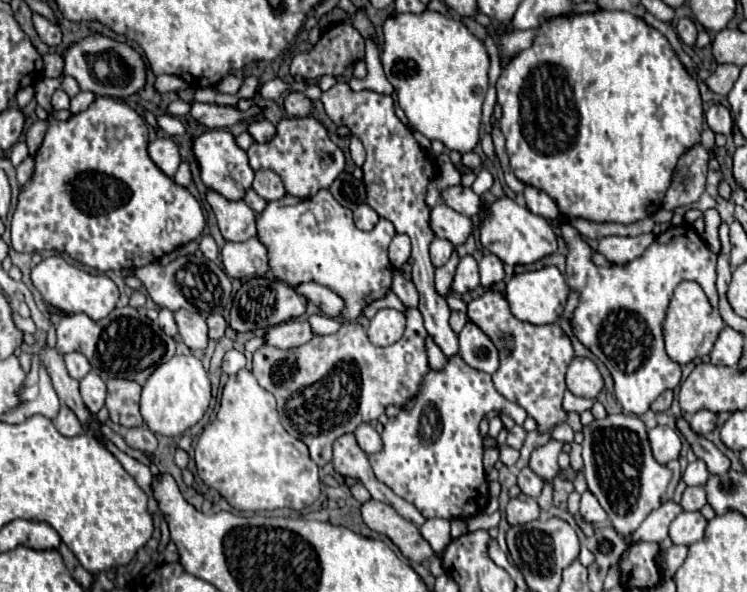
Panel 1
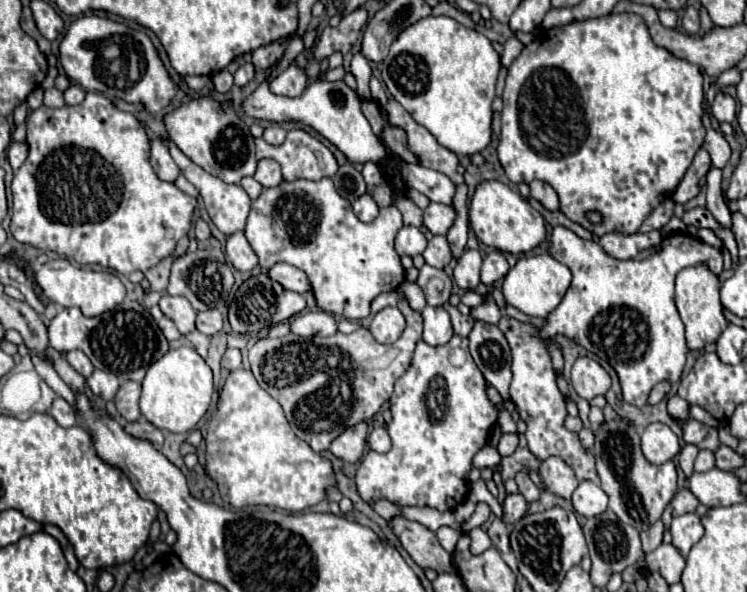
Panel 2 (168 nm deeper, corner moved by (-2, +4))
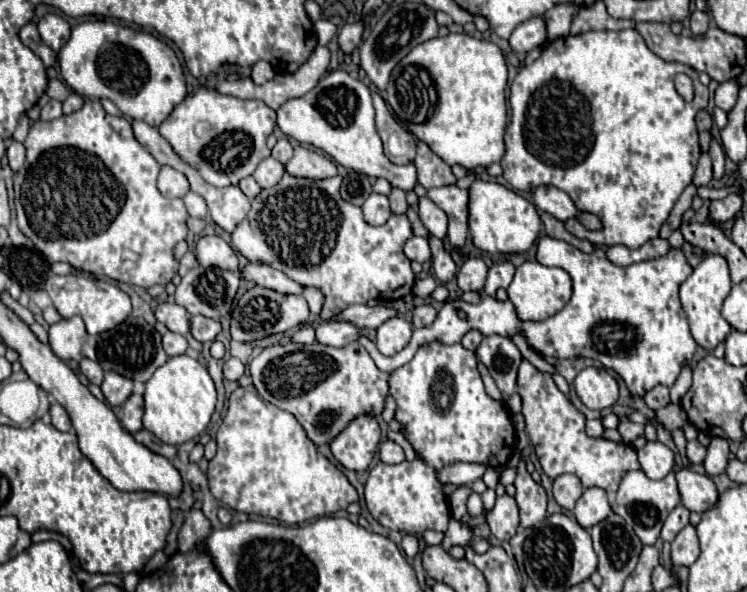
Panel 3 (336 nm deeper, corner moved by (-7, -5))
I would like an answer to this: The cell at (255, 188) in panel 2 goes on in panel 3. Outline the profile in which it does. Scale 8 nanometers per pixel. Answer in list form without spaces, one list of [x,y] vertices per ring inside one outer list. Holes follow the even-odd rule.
[[[253,176],[243,178],[243,180],[239,182],[239,188],[243,190],[243,194],[245,194],[249,200],[253,200],[253,198],[261,192],[261,188],[259,188],[259,184],[253,180]]]

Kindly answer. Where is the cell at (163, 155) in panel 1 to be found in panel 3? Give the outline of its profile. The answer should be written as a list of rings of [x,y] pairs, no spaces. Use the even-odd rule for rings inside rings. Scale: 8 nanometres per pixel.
[[[163,166],[159,172],[159,192],[167,198],[183,198],[189,192],[187,178],[171,166]]]

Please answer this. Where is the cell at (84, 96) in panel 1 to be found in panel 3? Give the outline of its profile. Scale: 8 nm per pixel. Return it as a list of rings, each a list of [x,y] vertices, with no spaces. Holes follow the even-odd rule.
[[[71,92],[71,94],[67,96],[67,100],[63,102],[63,112],[65,112],[65,114],[71,114],[71,112],[77,112],[81,106],[83,106],[83,98],[81,98],[79,94]]]

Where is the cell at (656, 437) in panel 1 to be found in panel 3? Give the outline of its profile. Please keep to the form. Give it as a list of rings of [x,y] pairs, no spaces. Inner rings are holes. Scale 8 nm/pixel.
[[[647,442],[639,450],[639,464],[647,478],[651,480],[663,480],[669,472],[675,468],[675,456],[673,452],[661,444],[661,442]]]

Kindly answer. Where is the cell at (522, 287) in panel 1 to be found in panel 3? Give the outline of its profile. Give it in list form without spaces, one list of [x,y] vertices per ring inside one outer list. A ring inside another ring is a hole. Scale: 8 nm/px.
[[[523,262],[511,286],[507,288],[509,300],[515,304],[521,320],[545,320],[559,312],[571,298],[571,276],[561,268],[549,268],[539,262]]]

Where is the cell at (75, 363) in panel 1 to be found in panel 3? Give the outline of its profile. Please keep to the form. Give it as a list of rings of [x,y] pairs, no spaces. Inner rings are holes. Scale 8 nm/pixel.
[[[83,358],[83,360],[81,360],[81,372],[87,376],[89,382],[93,382],[93,384],[97,384],[97,386],[103,382],[103,370],[101,370],[101,366],[99,366],[97,362],[93,362],[93,360]]]

